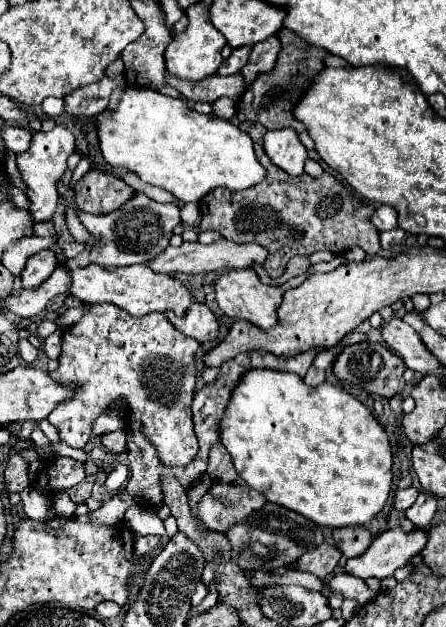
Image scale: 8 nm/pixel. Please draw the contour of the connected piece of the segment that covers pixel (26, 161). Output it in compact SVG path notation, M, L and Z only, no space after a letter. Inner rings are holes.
M56 125L52 131L48 133L34 133L32 141L30 141L30 149L22 155L18 155L18 169L22 173L22 179L26 181L28 189L30 189L30 215L36 221L48 221L54 215L54 209L58 205L58 193L56 193L56 181L64 175L66 171L66 159L74 153L76 149L76 141L70 129L66 129L64 125Z

